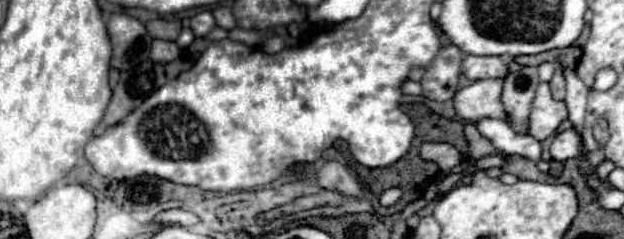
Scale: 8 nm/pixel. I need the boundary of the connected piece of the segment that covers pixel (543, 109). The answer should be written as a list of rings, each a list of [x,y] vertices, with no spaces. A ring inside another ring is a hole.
[[[540,83],[534,99],[534,109],[530,113],[530,135],[540,137],[540,141],[544,141],[566,119],[568,113],[564,101],[554,101],[554,97],[550,97],[548,83]]]

